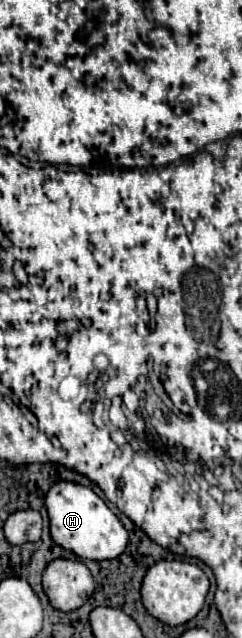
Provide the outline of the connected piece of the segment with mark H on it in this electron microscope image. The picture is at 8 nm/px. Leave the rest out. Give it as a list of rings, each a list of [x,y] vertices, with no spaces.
[[[55,481],[45,493],[45,507],[49,513],[51,539],[67,551],[73,551],[81,559],[115,559],[119,557],[129,541],[127,529],[115,517],[115,513],[105,505],[105,501],[93,493],[89,487],[71,481]]]

